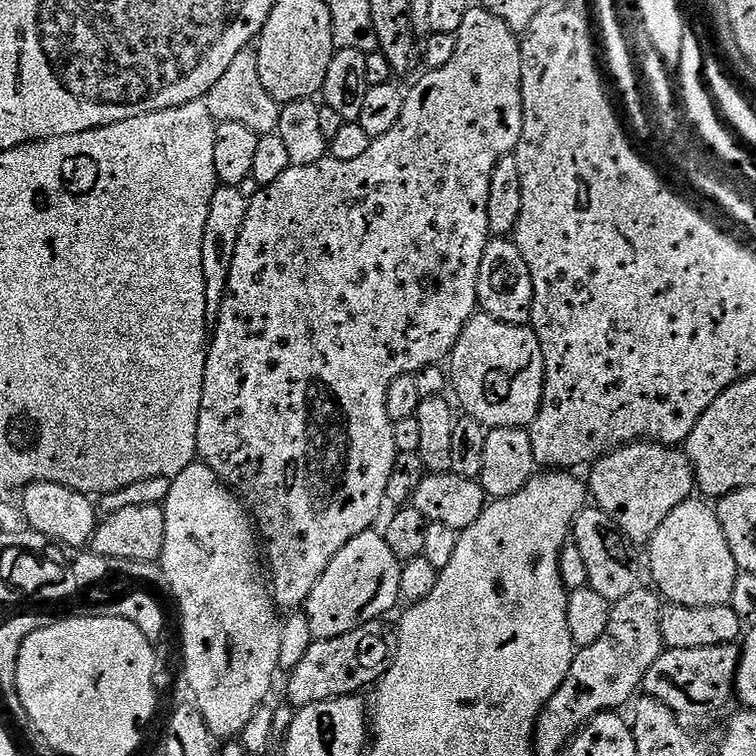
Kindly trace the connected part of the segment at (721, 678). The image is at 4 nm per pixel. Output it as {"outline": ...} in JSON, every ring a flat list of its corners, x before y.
{"outline":[[736,644,702,646,698,650,668,648,661,651,654,666,646,670,643,691,651,699,670,706,670,710,681,718,712,716,722,711,728,703,733,703,740,651]]}

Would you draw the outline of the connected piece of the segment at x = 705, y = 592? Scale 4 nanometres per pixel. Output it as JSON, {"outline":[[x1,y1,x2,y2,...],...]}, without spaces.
{"outline":[[693,498,679,504,666,518,666,522,662,522,662,526,658,526,658,530,652,536,647,548,646,568,647,571,648,568,652,571,653,582,651,581,651,583,654,585,655,591,659,592,669,605,705,608,706,606,728,604,731,601,731,596,736,592,738,569,734,562,734,554,726,542,722,522,718,518,715,507,707,499]]}

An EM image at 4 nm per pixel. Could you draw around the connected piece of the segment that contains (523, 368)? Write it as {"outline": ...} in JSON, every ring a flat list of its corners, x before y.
{"outline":[[473,315,450,353,451,360,452,382,465,410,468,411,465,413,484,425,485,429,527,429,536,420,536,415,540,413,540,403,544,400,544,355,540,340,531,327,504,324,493,316]]}

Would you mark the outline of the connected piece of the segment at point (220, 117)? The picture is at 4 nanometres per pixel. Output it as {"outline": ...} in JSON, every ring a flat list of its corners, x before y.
{"outline":[[252,46,244,48,234,58,234,62,230,62,226,74,222,74,222,78,218,78,218,82,214,82,208,91,206,103,212,117,221,125,247,128,249,133,257,137,273,135,280,127,282,105,269,94,266,86,262,86,256,48]]}

